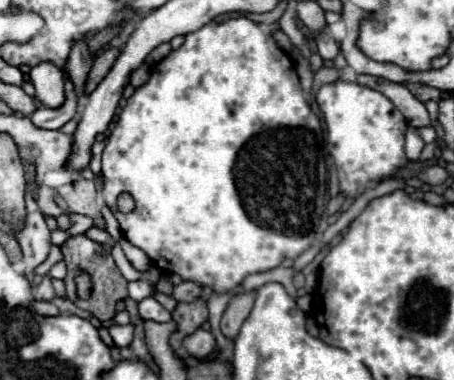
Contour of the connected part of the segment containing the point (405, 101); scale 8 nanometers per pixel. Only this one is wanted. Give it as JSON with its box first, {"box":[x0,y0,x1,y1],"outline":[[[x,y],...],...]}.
{"box":[358,75,430,127],"outline":[[[358,75],[358,83],[384,93],[402,111],[408,125],[412,125],[412,127],[428,127],[430,125],[430,117],[428,117],[424,103],[418,101],[404,85],[398,85],[398,83],[380,79],[380,77],[370,77],[370,75]]]}

